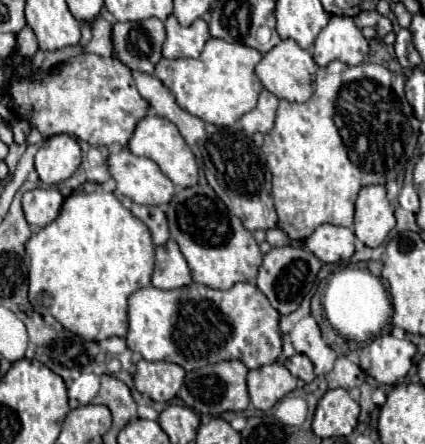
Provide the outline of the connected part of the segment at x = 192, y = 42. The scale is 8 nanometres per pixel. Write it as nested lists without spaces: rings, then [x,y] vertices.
[[[175,16],[165,20],[167,38],[163,44],[163,58],[195,58],[201,54],[205,42],[211,38],[205,20],[195,20],[191,26],[183,28]]]

